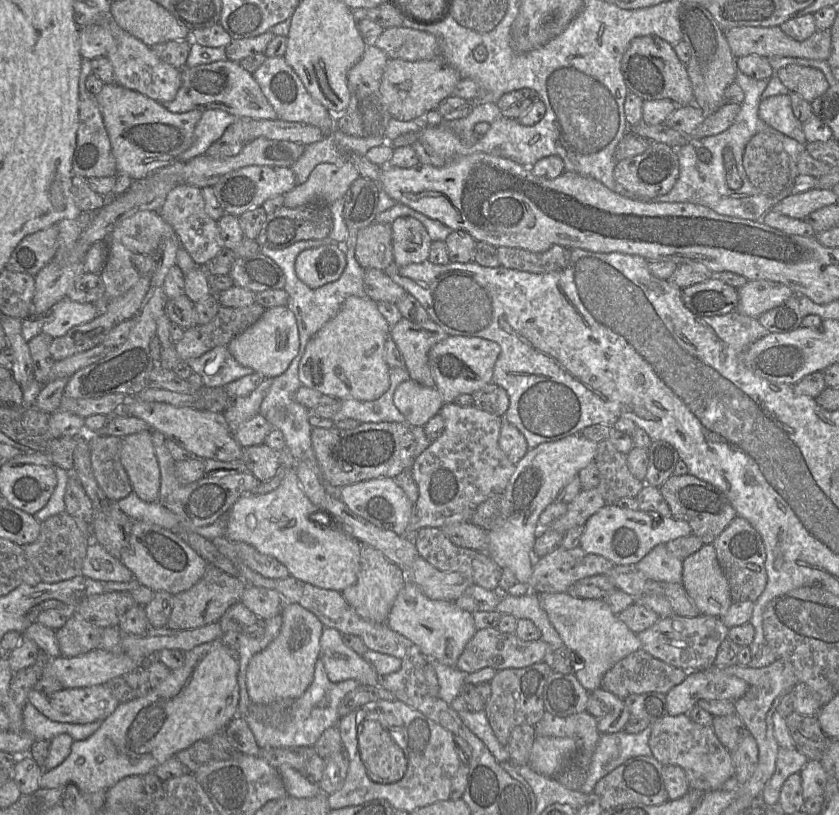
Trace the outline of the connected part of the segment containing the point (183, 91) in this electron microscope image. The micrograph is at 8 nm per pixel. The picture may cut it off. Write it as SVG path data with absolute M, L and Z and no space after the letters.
M229 59L206 63L181 69L181 86L171 102L162 104L173 113L192 110L205 111L219 109L236 116L238 119L278 119L277 113L269 103L253 75L240 66L239 62Z

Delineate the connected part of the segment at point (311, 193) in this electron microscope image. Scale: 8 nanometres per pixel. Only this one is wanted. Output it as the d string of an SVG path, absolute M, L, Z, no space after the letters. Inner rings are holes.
M347 161L343 165L320 163L306 182L296 185L284 195L284 206L296 208L315 202L331 204L343 198L358 177L358 170Z

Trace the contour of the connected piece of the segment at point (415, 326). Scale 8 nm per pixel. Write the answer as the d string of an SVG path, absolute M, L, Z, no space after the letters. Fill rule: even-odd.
M402 318L398 323L391 326L390 337L402 353L410 379L427 387L435 387L435 381L429 366L428 353L435 344L443 341L449 335L431 319L417 323Z

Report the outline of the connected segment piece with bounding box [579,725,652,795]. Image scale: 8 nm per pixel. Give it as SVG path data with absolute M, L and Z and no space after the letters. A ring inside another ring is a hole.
M652 725L637 734L620 731L601 734L592 756L588 774L580 792L590 795L597 782L627 760L638 756L652 756L649 738Z

